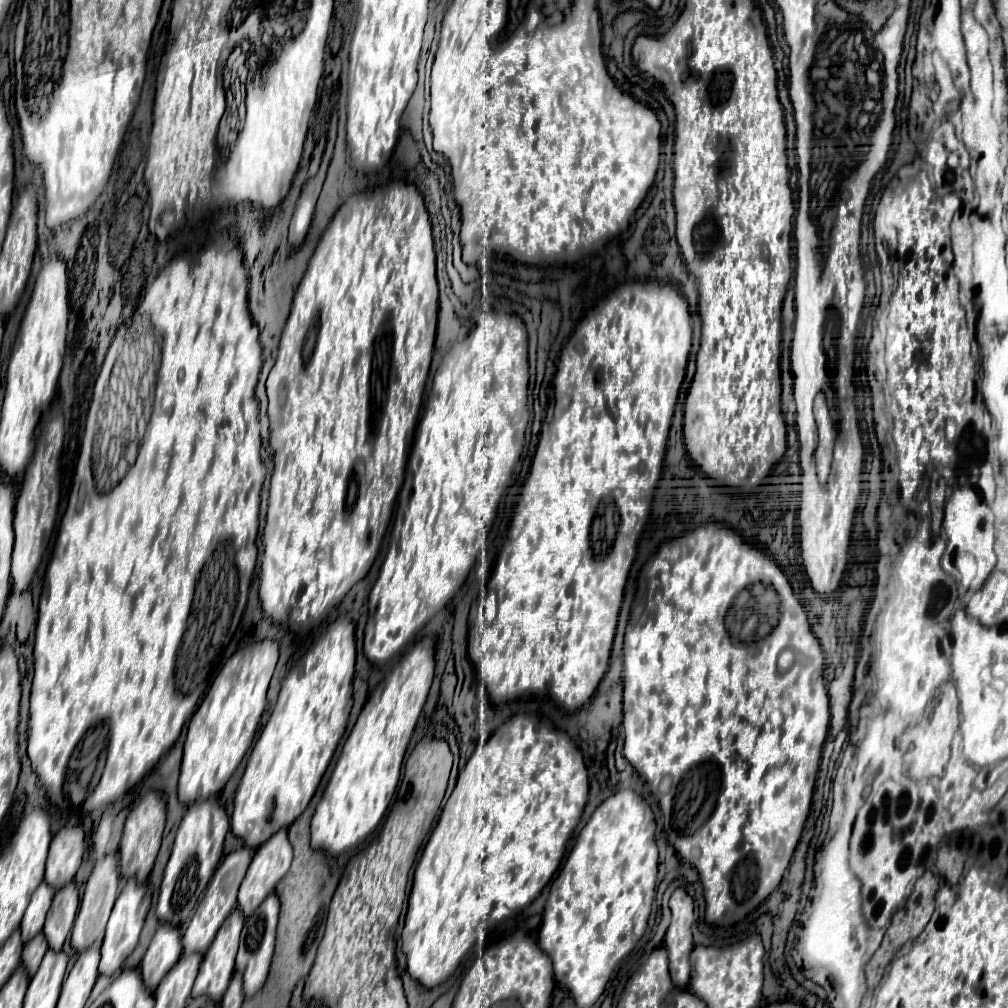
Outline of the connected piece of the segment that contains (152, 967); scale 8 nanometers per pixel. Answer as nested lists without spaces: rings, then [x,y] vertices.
[[[161,924],[149,944],[149,950],[141,962],[141,978],[149,990],[155,990],[163,976],[181,958],[183,944],[179,928],[171,924]]]

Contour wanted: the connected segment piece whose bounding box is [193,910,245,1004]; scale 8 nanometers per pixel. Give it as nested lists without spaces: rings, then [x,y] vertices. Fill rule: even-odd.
[[[239,910],[231,912],[231,916],[223,922],[201,962],[201,970],[193,986],[193,996],[207,996],[209,1000],[215,1000],[215,1004],[221,1002],[223,992],[227,992],[227,984],[233,976],[243,922],[245,918]]]

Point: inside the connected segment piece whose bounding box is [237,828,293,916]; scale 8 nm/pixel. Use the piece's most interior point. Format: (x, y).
(272, 861)

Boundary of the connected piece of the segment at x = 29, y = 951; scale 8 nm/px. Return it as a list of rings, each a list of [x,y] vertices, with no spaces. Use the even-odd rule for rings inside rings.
[[[43,934],[35,936],[31,942],[25,944],[25,948],[23,948],[23,960],[21,962],[27,968],[27,976],[29,978],[35,976],[35,972],[39,970],[39,964],[41,964],[41,960],[43,960],[43,956],[45,956],[47,950],[49,950],[49,944],[47,944],[47,940],[45,940]]]

